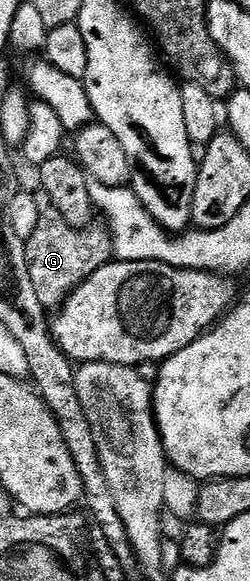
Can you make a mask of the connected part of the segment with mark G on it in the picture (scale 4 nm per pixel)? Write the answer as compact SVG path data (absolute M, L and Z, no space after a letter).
M64 219L57 220L50 225L40 224L33 237L27 241L29 274L42 306L49 311L63 306L92 273L114 260L113 239L105 229L104 233L101 229L78 227Z

